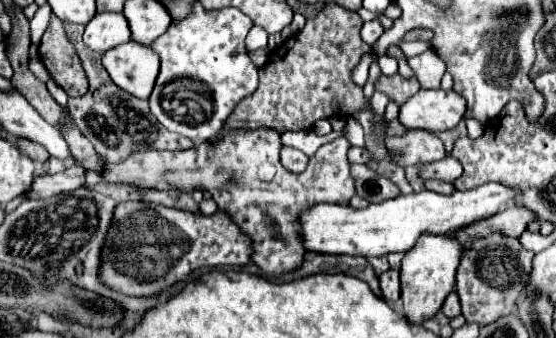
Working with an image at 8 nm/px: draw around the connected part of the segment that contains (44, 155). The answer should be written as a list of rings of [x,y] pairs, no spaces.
[[[17,139],[17,145],[19,145],[19,149],[21,149],[27,157],[31,157],[37,165],[43,163],[45,159],[49,159],[49,153],[47,153],[45,147],[39,145],[39,143],[33,143],[33,141],[29,141],[29,139]]]

